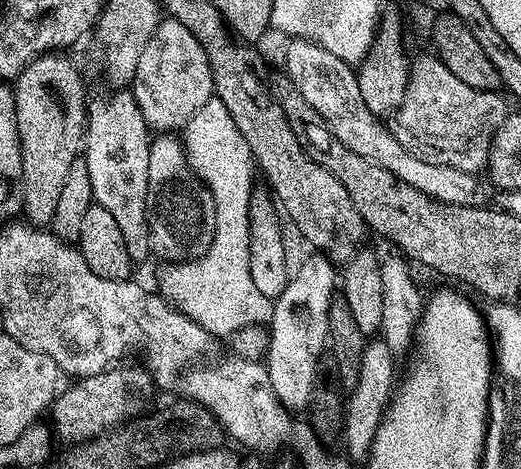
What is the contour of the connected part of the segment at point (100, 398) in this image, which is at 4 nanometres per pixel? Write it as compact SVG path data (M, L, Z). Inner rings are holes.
M119 364L91 377L77 378L70 383L72 385L67 389L65 386L55 396L48 410L48 417L54 420L52 425L56 430L57 440L62 440L63 446L69 447L82 441L91 441L101 433L117 429L119 425L125 425L127 421L143 416L151 408L150 396L156 392L156 382L149 370L141 364L126 364Z

